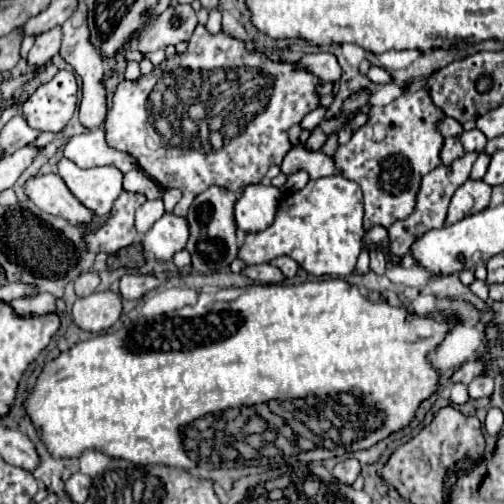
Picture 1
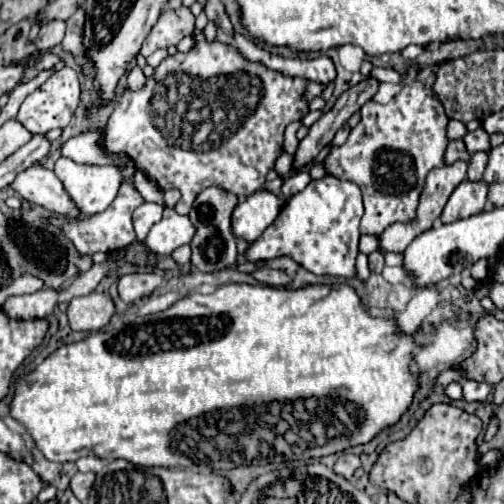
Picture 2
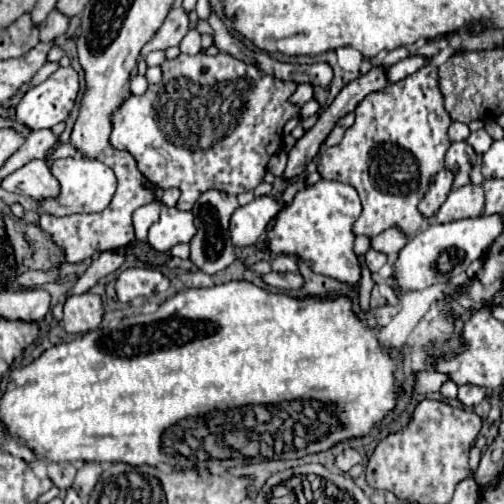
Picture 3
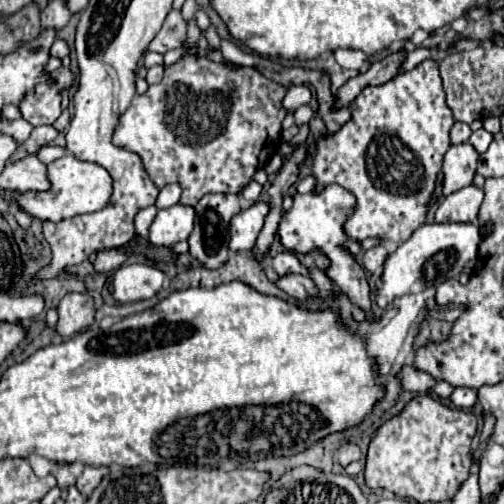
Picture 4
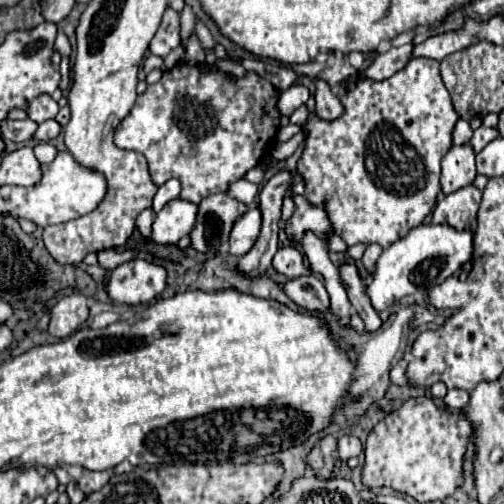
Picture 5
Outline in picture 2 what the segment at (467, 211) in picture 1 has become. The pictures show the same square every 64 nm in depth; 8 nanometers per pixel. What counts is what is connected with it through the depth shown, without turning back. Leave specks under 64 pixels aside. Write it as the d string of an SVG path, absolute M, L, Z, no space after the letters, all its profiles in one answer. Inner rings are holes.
M470 180L460 182L452 192L452 196L448 198L440 222L448 224L460 218L470 218L474 214L480 214L486 204L486 194L488 194L486 182L470 182Z

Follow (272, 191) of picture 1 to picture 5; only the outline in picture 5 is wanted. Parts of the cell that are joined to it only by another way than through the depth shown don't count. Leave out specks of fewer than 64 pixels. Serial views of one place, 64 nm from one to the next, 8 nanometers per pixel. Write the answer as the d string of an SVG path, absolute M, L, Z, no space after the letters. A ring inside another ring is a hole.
M258 208L242 214L236 220L232 234L230 234L230 254L244 256L244 252L248 252L252 248L252 244L256 242L258 234L260 234L260 224L262 224L262 214Z

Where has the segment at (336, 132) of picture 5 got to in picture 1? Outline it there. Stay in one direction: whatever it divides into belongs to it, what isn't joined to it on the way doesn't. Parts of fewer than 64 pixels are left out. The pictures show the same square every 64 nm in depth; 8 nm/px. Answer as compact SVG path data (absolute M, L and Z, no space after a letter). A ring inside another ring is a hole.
M428 86L418 90L406 88L406 92L388 106L370 106L368 122L358 128L344 146L338 146L332 156L336 170L344 178L356 182L364 192L364 230L374 226L388 228L396 220L404 220L414 212L420 180L424 174L442 164L440 148L444 138L438 132L438 122L442 118L444 112L432 104ZM372 124L384 126L384 140L378 142L372 138Z

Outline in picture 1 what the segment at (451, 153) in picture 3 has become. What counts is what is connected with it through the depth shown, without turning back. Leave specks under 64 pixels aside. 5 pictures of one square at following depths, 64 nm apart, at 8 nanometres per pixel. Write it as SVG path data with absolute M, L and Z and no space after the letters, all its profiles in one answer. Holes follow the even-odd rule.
M446 138L444 140L444 148L442 148L442 164L452 164L456 158L464 156L464 148L462 142L458 138Z

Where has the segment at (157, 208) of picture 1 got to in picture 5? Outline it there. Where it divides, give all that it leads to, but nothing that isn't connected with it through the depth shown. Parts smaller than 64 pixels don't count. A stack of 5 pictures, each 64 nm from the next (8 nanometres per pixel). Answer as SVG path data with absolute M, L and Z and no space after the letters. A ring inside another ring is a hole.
M146 208L138 218L136 218L136 228L140 230L140 234L142 236L150 236L150 232L152 232L152 222L154 222L154 210L152 208Z

